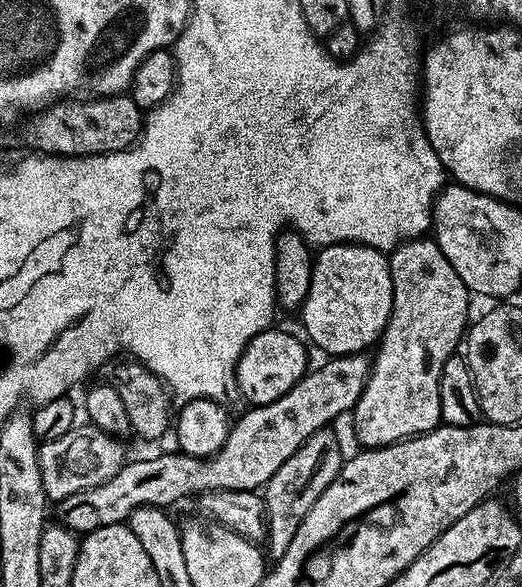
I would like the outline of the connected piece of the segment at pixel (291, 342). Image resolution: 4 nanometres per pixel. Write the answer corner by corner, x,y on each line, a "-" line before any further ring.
277,328
252,336
236,368
238,393
243,399
247,398
250,406
263,406
272,404
272,400
280,400
280,396
287,394
302,379
308,369
308,363
306,363
306,350
302,347
303,339
299,338

